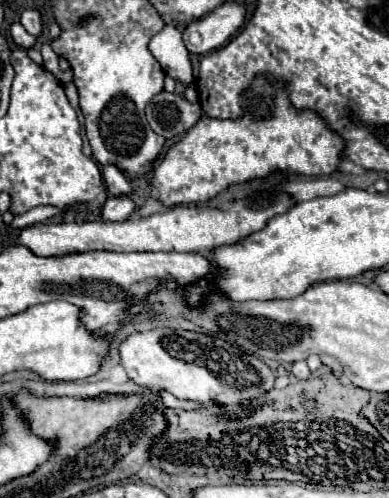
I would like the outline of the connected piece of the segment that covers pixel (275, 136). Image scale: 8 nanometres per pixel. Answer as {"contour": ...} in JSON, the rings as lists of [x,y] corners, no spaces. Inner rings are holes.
{"contour":[[[279,98],[279,114],[275,118],[255,120],[251,114],[239,120],[201,118],[183,140],[169,148],[155,168],[153,186],[159,188],[159,200],[165,206],[195,204],[207,202],[231,184],[265,178],[273,170],[305,176],[331,174],[337,170],[339,160],[339,138],[315,114],[291,114],[287,98]]]}

